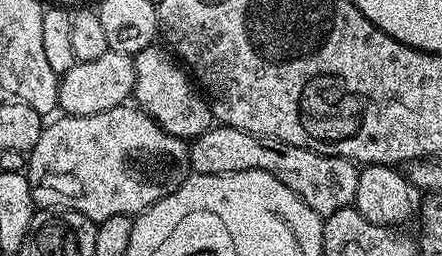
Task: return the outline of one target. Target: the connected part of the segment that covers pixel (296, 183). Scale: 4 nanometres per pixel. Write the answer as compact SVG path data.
M213 124L189 145L189 169L193 174L227 174L261 169L275 176L301 198L303 204L322 216L353 206L357 201L359 176L358 163L347 158L320 154L295 144L274 138L260 138L258 134L243 132L239 128Z

